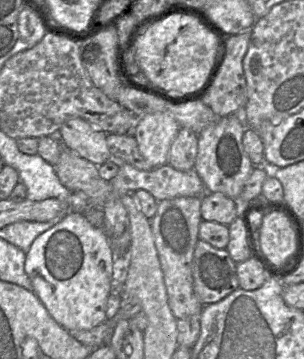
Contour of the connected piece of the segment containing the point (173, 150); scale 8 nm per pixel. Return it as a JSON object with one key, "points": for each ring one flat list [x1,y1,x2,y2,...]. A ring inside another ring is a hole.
{"points":[[181,127,171,144,168,163,178,171,194,168,198,153,198,134,193,130]]}

